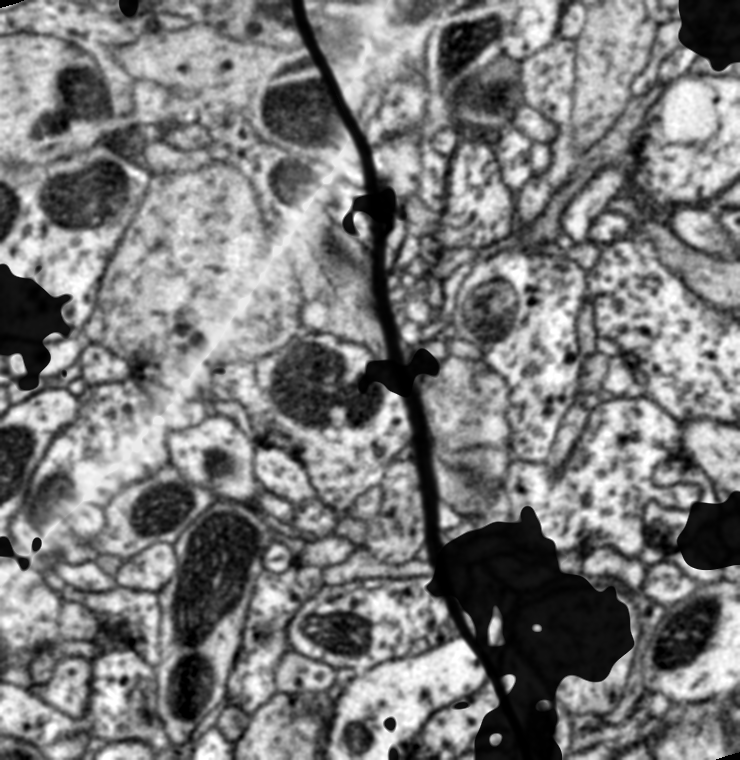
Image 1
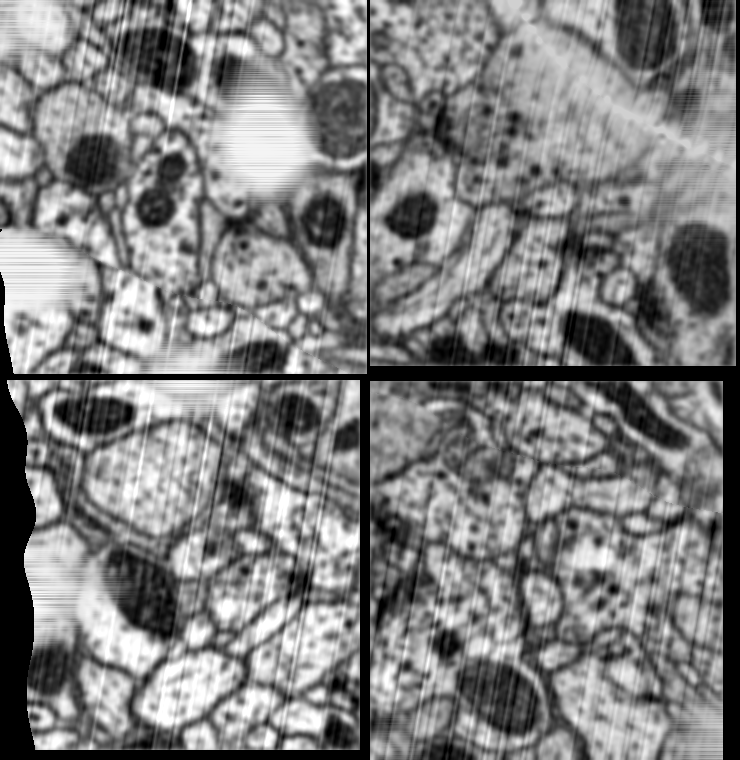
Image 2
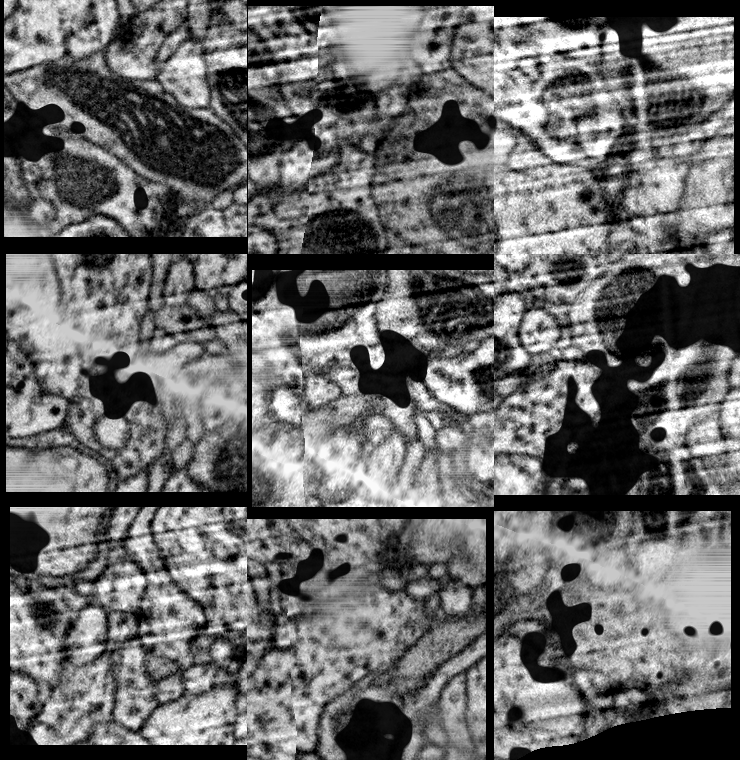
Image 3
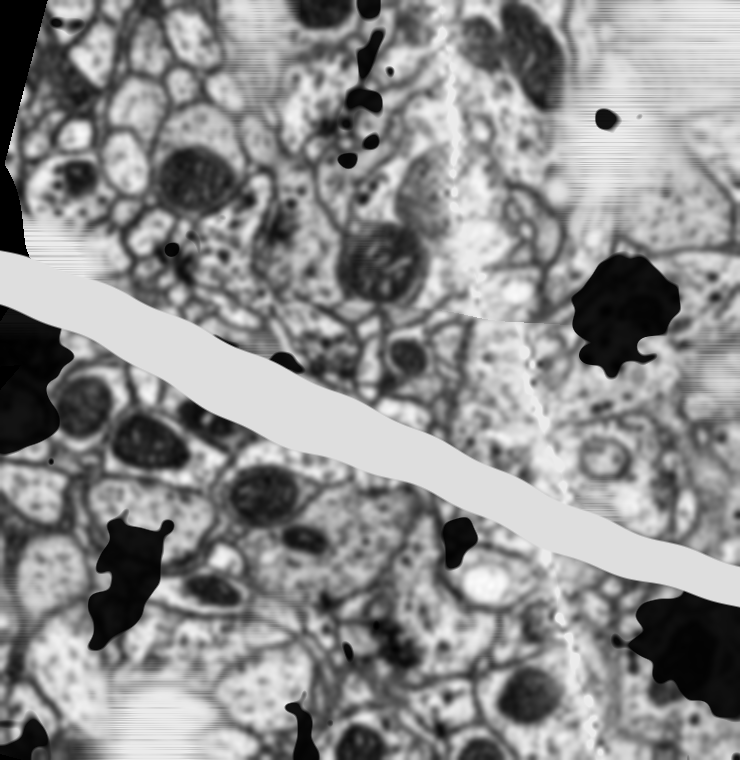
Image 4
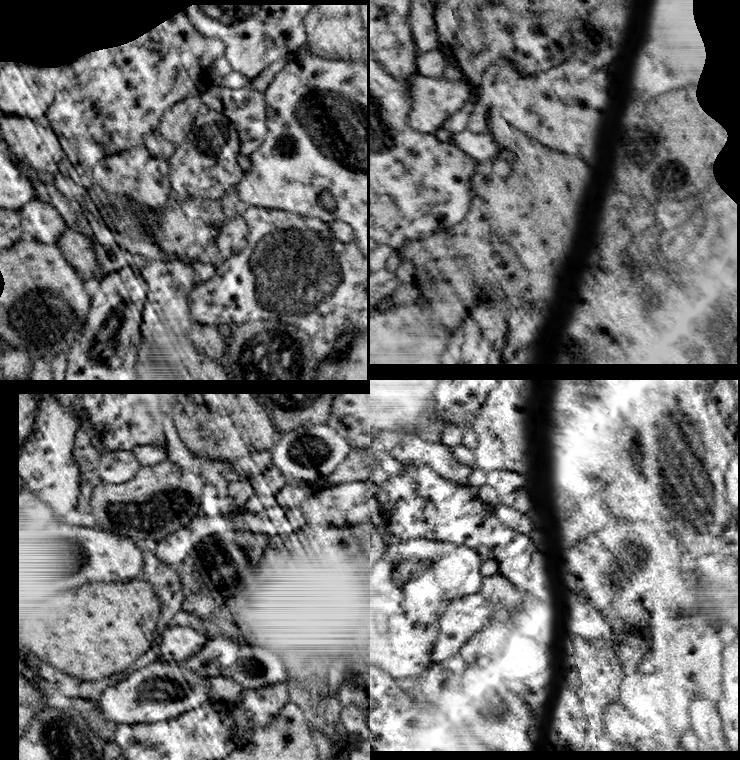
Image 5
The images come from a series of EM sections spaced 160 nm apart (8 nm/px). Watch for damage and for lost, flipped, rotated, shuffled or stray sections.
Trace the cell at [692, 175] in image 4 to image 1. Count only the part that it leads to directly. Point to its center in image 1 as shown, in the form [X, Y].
[190, 297]

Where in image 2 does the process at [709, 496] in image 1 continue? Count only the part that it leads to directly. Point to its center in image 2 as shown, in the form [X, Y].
[237, 594]

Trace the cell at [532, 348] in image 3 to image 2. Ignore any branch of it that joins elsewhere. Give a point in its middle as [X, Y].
[620, 286]

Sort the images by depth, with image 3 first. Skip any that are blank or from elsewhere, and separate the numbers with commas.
3, 1, 2, 5, 4

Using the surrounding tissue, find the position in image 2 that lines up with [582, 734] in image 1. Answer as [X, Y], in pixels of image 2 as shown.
[48, 456]

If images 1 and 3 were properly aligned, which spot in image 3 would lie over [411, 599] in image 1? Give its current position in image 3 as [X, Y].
[114, 330]

